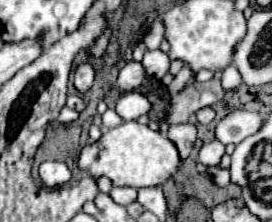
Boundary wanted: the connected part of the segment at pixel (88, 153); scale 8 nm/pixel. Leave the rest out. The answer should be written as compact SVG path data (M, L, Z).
M126 122L118 128L106 130L100 140L86 144L78 156L78 168L90 172L92 178L106 176L112 180L112 186L158 186L164 184L178 168L180 158L176 146L160 132L150 130L138 122Z

